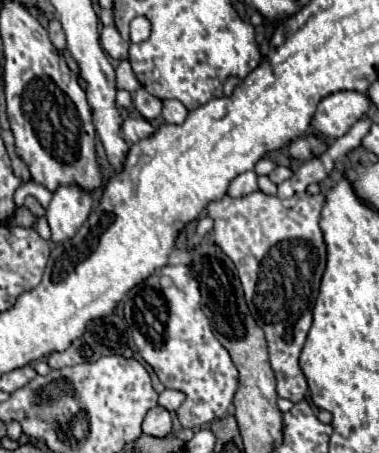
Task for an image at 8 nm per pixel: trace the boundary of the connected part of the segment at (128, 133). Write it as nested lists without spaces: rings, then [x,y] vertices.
[[[127,117],[121,123],[121,137],[127,143],[137,143],[139,139],[149,137],[153,131],[155,131],[153,125],[143,117]]]

